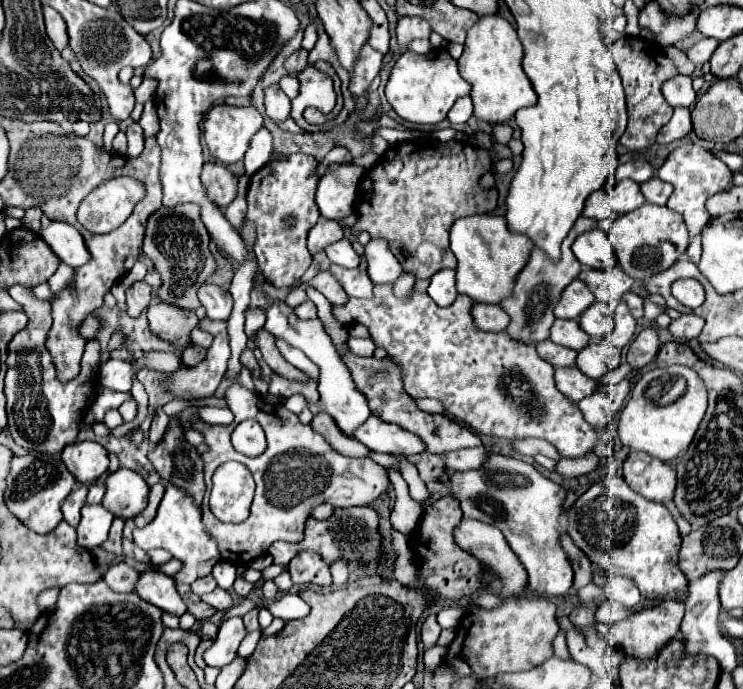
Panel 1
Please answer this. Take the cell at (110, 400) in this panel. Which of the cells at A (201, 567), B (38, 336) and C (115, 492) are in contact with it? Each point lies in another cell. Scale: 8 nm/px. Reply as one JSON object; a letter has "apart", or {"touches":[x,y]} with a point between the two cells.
{"A":"apart","B":{"touches":[95,398]},"C":"apart"}

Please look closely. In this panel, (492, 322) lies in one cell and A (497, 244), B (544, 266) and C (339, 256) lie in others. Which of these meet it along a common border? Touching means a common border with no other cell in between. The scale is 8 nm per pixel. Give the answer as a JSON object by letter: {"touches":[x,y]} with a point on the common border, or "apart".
{"A":{"touches":[486,302]},"B":{"touches":[507,314]},"C":"apart"}

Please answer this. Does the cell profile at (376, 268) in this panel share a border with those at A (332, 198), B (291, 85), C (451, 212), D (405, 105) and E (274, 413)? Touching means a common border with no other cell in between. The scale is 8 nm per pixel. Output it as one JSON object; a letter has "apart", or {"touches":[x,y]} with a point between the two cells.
{"A":"apart","B":"apart","C":{"touches":[390,251]},"D":"apart","E":"apart"}

